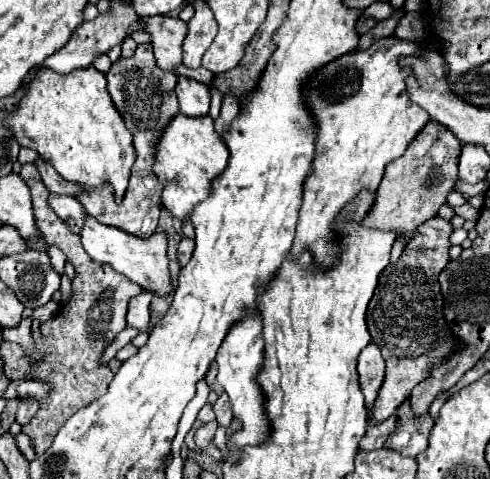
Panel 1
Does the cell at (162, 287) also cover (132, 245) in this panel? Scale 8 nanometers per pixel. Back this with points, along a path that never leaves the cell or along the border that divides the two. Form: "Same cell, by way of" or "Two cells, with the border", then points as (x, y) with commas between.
Same cell, by way of (147, 265)

